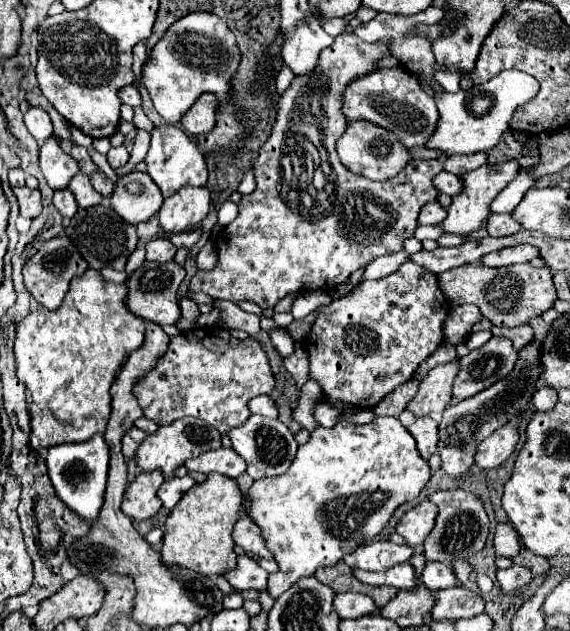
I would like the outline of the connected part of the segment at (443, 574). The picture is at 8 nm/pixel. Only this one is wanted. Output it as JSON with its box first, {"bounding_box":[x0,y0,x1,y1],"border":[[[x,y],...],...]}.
{"bounding_box":[421,562,457,592],"border":[[[427,562],[425,570],[421,574],[421,580],[425,582],[425,586],[435,592],[435,590],[445,590],[445,588],[453,588],[457,586],[457,578],[453,572],[451,564],[441,564],[441,562]]]}

